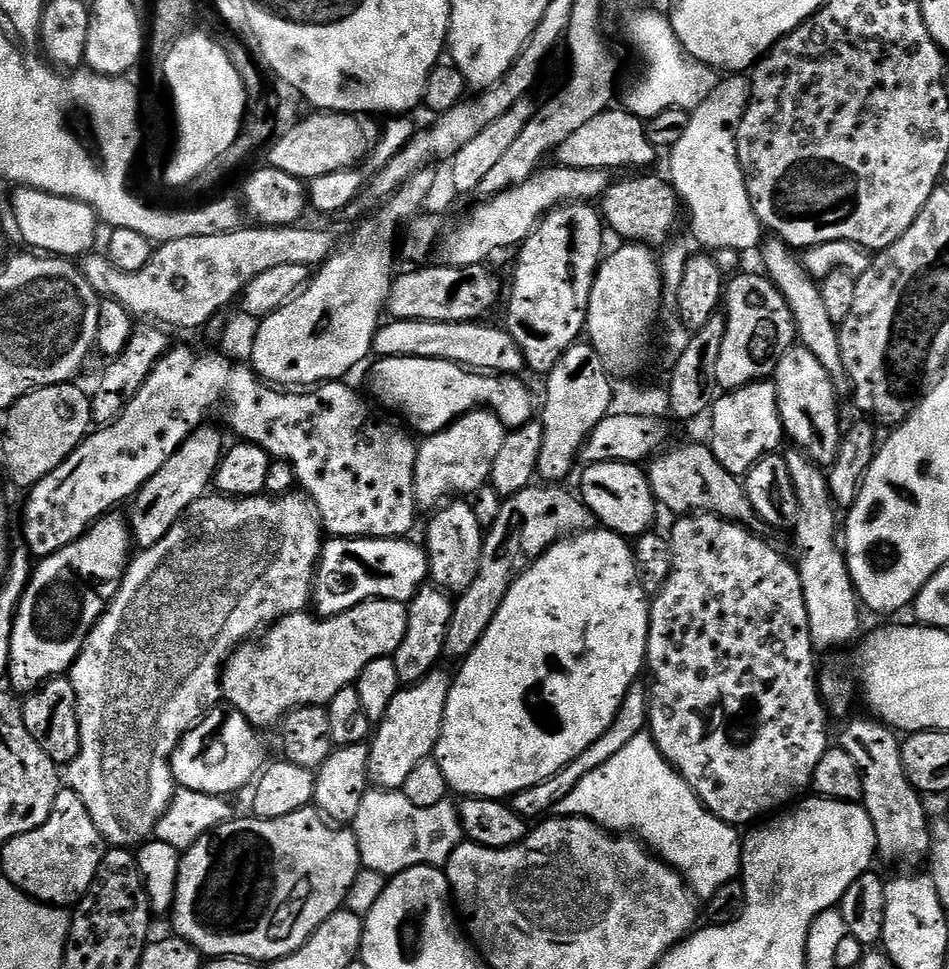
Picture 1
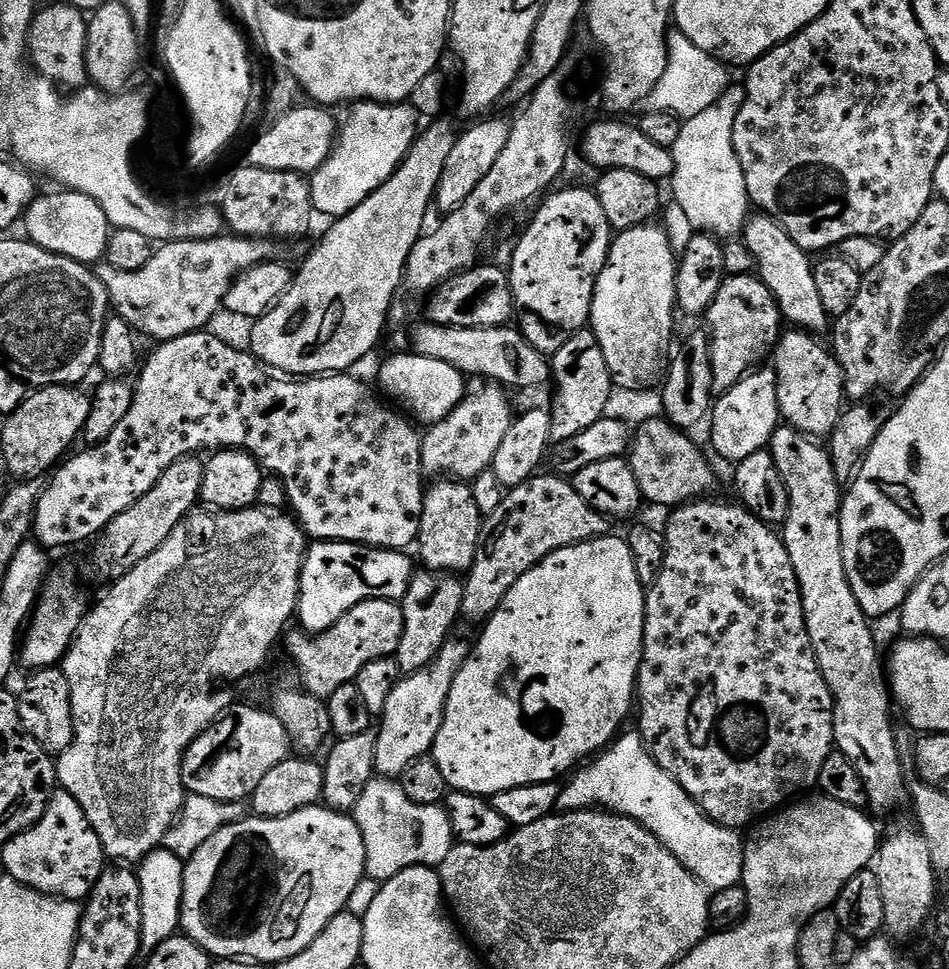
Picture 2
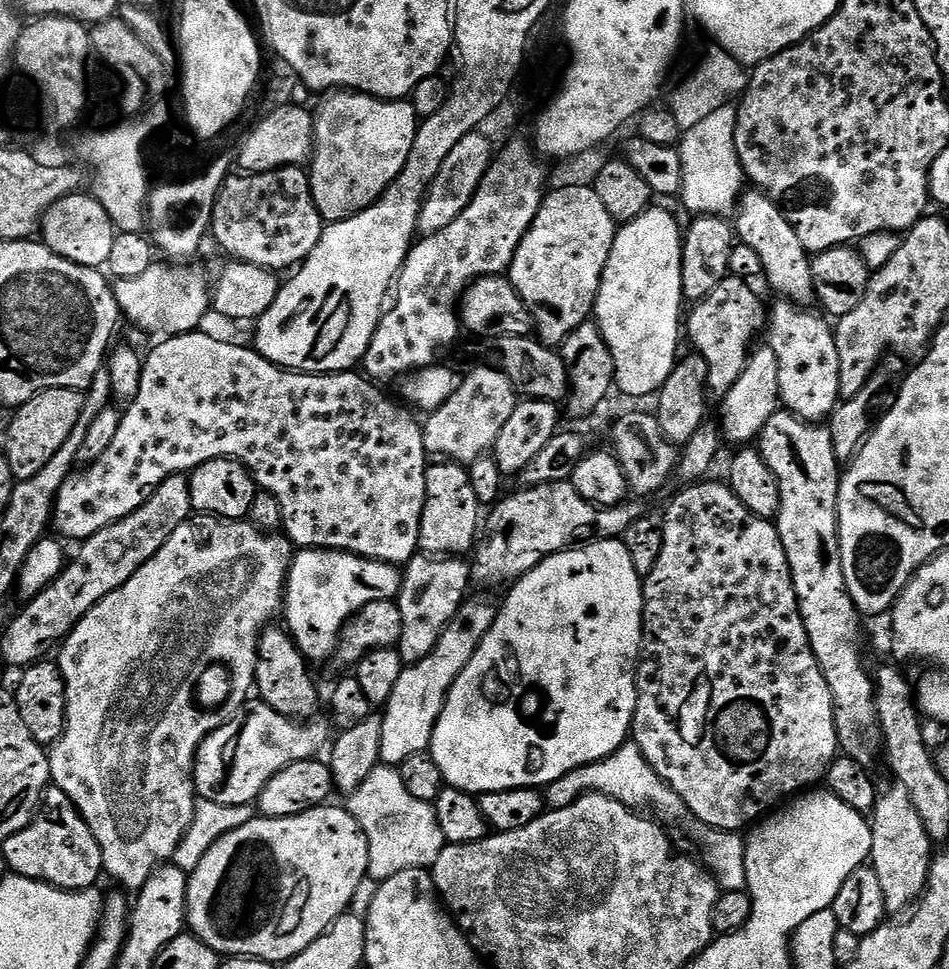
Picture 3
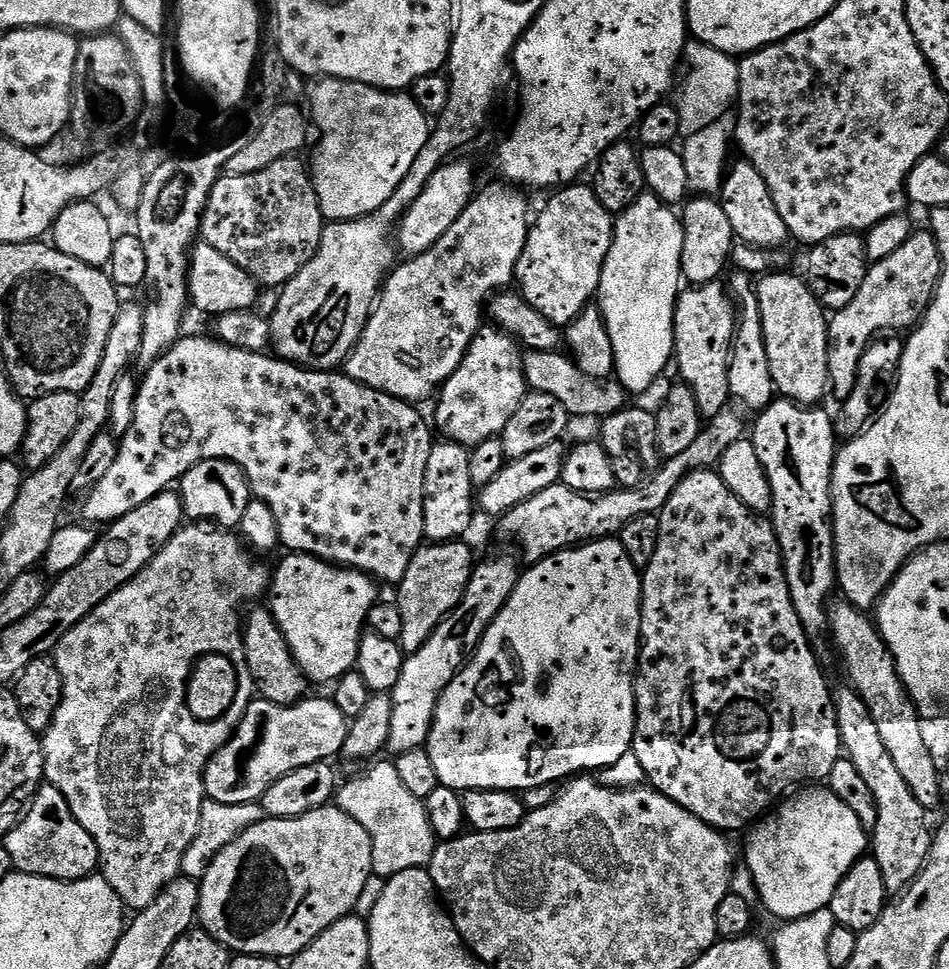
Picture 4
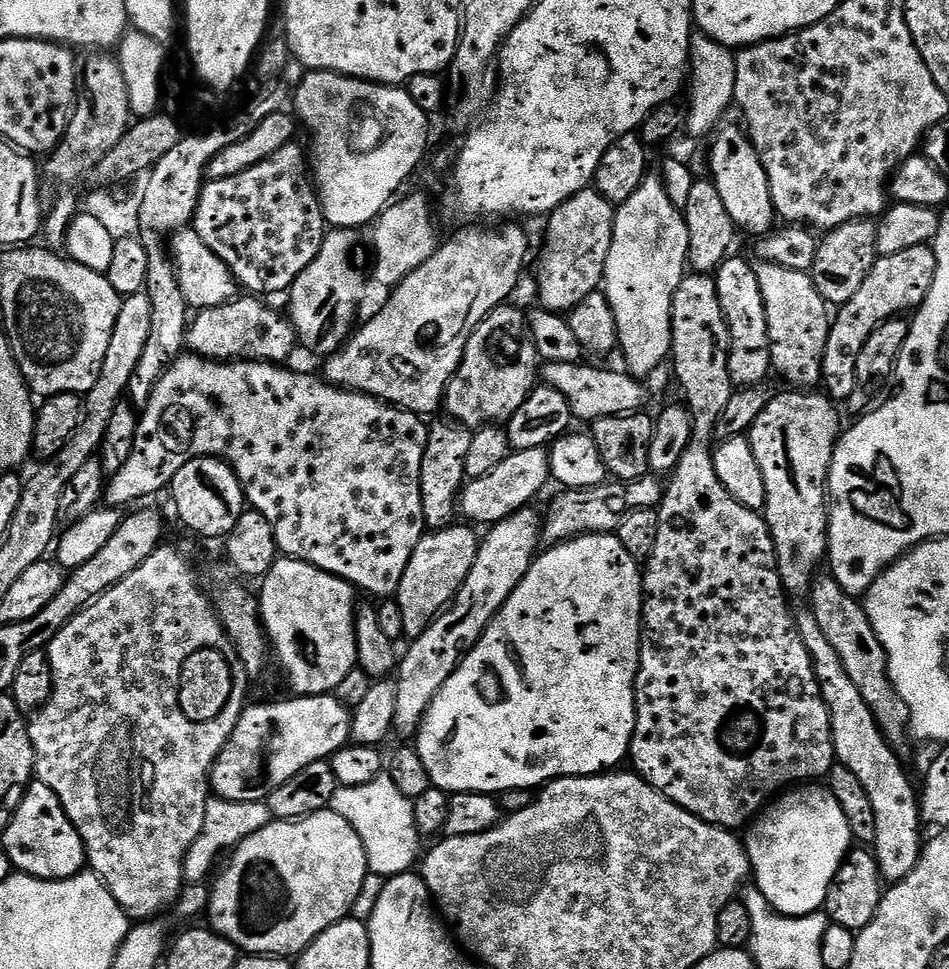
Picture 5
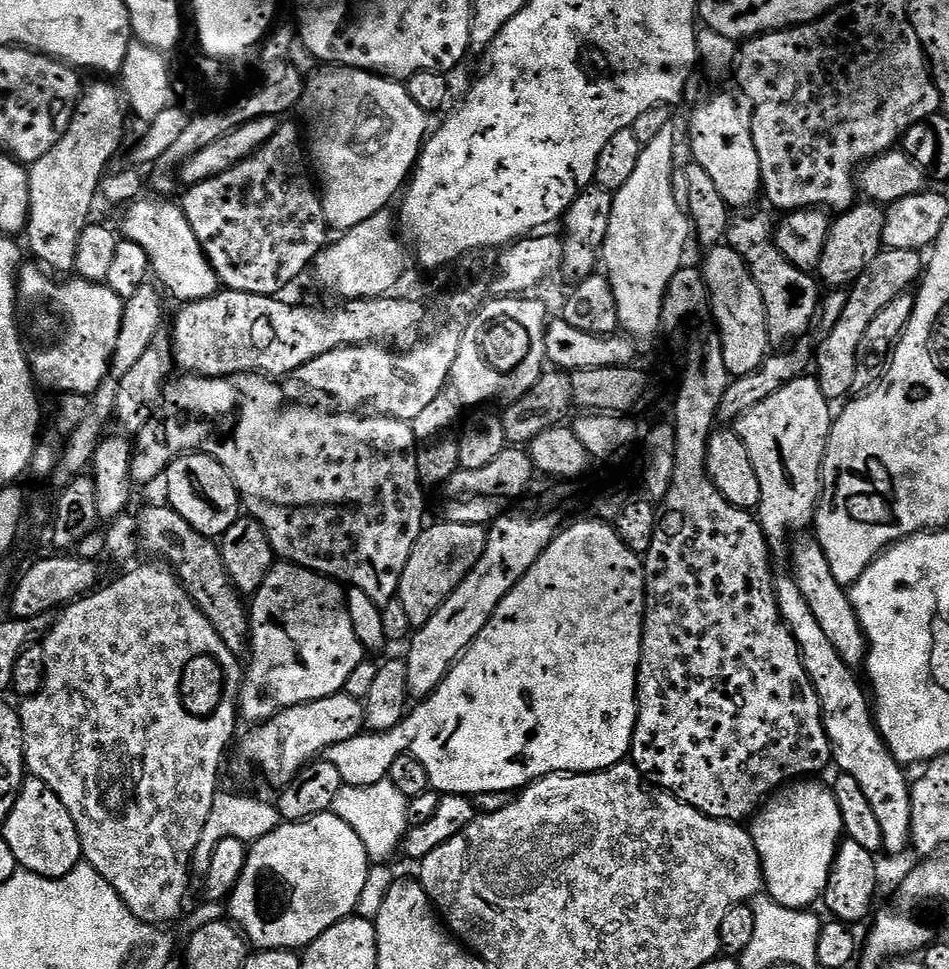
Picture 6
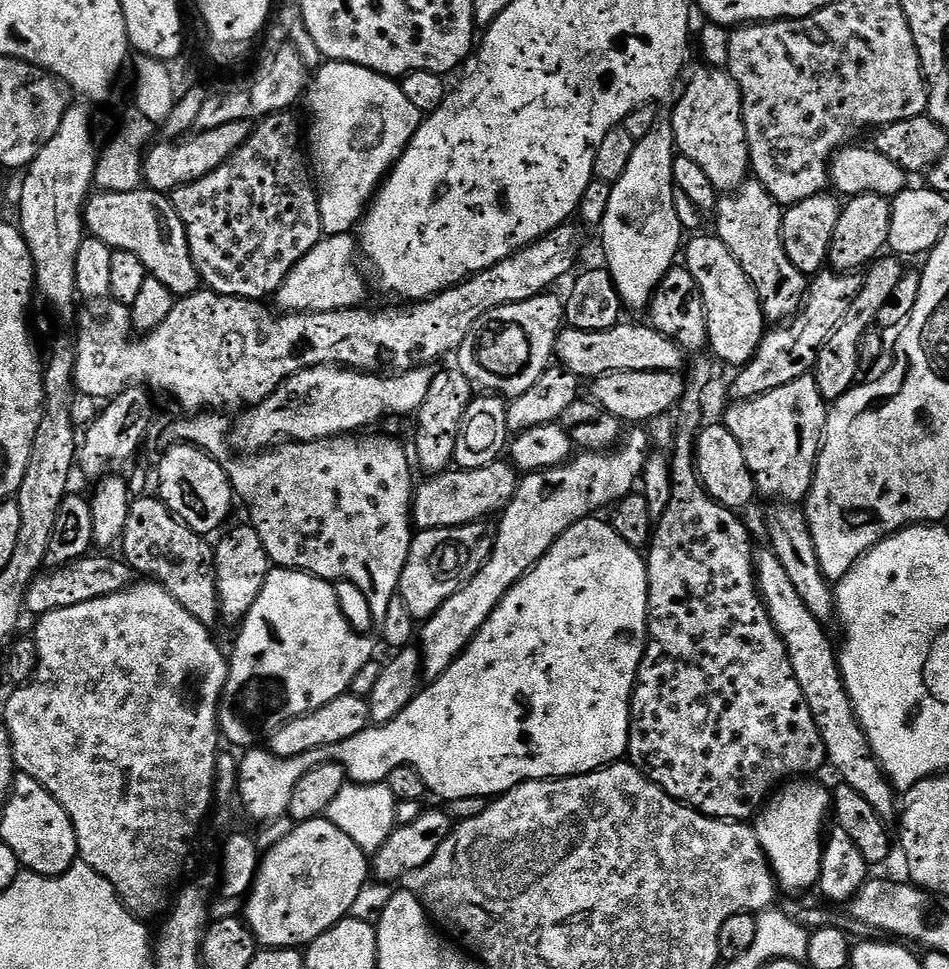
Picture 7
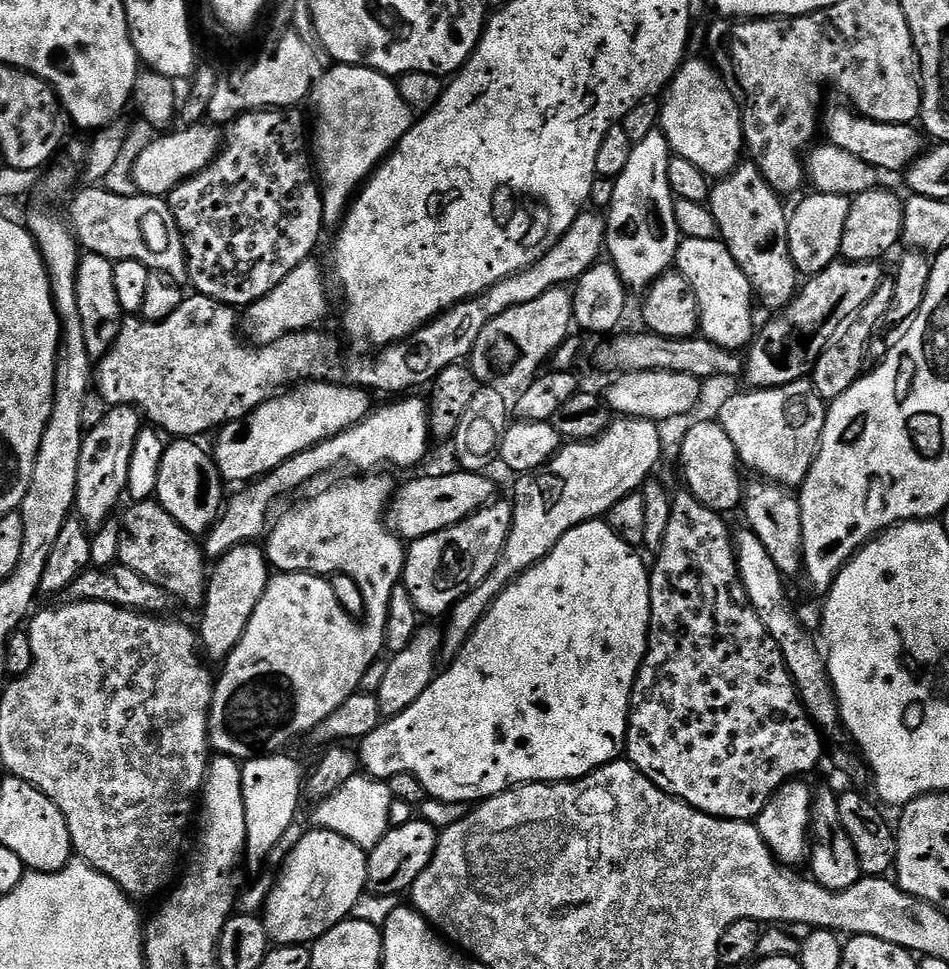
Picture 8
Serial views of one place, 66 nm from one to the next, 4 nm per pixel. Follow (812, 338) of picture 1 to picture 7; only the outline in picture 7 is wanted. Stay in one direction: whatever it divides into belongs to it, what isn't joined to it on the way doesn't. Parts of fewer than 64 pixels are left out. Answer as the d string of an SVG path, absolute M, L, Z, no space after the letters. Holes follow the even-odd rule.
M704 66L701 72L692 76L692 81L684 88L676 109L671 109L672 133L676 139L675 151L681 156L691 158L695 164L714 182L717 193L727 194L736 191L744 185L750 176L750 161L748 158L748 139L744 125L744 103L740 100L740 88L736 81L723 67Z

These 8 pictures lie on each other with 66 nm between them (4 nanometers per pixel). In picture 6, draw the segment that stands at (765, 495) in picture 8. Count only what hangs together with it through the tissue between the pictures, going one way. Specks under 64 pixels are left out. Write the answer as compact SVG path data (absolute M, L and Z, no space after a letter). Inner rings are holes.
M800 534L791 541L790 557L792 556L791 575L796 581L798 590L802 590L806 597L806 603L810 606L814 619L818 621L818 626L826 633L826 638L830 638L834 650L852 669L856 670L865 663L868 655L868 640L864 637L862 626L858 622L858 614L852 605L851 595L846 591L845 585L834 578L830 571L830 562L826 562L826 554L822 546L816 541L815 535Z

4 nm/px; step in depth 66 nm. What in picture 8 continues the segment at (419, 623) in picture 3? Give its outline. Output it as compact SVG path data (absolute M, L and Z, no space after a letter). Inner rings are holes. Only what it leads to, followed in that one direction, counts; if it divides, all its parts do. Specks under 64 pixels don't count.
M493 499L491 504L484 505L462 522L450 526L446 530L438 530L438 534L430 534L426 538L418 538L407 545L404 558L404 574L402 586L410 594L417 613L424 616L440 616L451 612L457 602L466 594L470 594L494 570L502 550L506 546L506 538L512 525L512 506L507 499Z

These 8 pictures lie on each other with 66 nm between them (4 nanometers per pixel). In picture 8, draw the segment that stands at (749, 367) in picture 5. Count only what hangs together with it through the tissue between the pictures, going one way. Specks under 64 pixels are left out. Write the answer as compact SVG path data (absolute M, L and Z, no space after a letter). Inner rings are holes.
M690 236L681 239L675 254L674 268L688 283L688 289L696 296L696 305L700 311L699 331L702 333L703 339L714 342L734 353L747 349L752 342L752 337L758 331L758 324L752 321L752 300L754 304L752 283L748 281L746 274L742 274L738 262L734 262L734 254L730 254L730 250L724 245L723 240L708 236Z

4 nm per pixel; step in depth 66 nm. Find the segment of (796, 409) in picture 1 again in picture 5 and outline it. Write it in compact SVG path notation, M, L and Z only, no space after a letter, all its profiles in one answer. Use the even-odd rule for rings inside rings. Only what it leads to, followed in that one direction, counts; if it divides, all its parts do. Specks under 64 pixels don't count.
M761 262L755 265L755 270L758 290L762 290L762 302L766 306L766 326L775 375L789 380L793 389L815 389L822 380L822 358L828 331L832 329L828 301L818 294L808 272Z

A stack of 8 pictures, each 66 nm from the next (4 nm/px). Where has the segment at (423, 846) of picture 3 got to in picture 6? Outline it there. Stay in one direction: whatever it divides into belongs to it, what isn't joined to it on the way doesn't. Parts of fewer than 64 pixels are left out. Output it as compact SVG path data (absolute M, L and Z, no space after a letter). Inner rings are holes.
M385 778L379 780L374 786L362 786L361 788L345 786L341 788L338 798L334 798L331 811L335 812L338 818L342 818L342 822L346 822L346 826L350 826L354 830L354 834L358 834L358 838L362 838L362 846L366 846L369 861L388 862L403 845L404 834L409 829L408 802L408 799L402 794L398 794L398 790L394 790L392 783Z

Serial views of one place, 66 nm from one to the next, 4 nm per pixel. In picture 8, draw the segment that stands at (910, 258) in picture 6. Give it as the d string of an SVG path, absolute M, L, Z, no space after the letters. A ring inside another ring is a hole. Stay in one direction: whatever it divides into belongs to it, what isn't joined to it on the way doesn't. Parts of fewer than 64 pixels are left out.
M885 282L874 290L874 294L863 304L850 318L846 318L834 330L834 334L828 340L828 344L822 350L822 354L816 359L816 365L812 367L811 382L813 388L820 395L820 399L825 402L837 400L856 379L862 375L866 368L864 352L868 349L870 341L873 339L872 327L879 320L883 321L888 315L890 298L892 297L892 285Z

